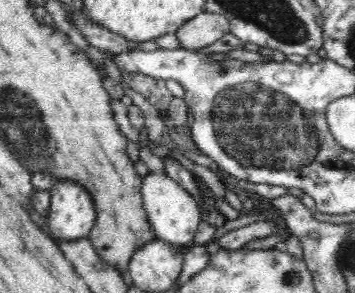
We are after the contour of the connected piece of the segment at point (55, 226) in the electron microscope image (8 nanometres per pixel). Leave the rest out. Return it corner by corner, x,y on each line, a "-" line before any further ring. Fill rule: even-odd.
56,180
50,189
48,236
63,242
87,238
96,222
94,201
86,187
73,180

